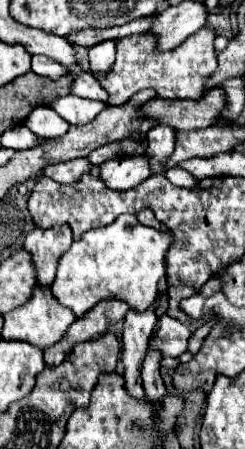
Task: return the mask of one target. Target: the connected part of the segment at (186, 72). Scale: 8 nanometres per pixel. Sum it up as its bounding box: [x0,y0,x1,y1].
[97,29,217,105]

